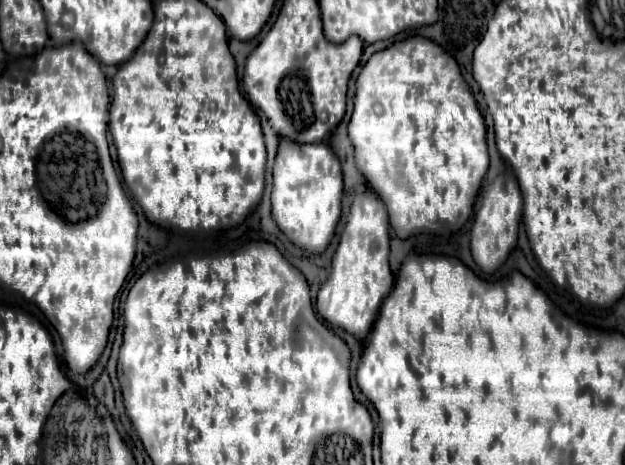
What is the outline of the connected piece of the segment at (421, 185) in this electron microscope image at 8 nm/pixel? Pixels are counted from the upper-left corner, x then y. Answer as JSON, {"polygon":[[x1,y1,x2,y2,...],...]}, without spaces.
{"polygon":[[410,37,374,53,356,81,354,113,348,135,356,149,358,171,386,203,390,227,400,239,412,237,418,229,419,233,427,233,429,229,435,234,436,229,444,228,439,234,450,235,450,231,459,229,453,228,454,223,461,227,470,219,476,195,490,165,486,125,470,87,462,79,458,63,440,45,434,45,424,37]]}

